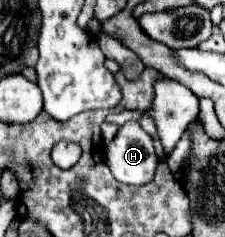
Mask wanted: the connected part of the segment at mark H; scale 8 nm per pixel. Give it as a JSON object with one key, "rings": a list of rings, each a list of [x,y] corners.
{"rings":[[[130,120],[128,124],[120,126],[114,140],[106,146],[104,160],[118,182],[146,184],[154,178],[154,142],[140,126],[140,120]]]}

